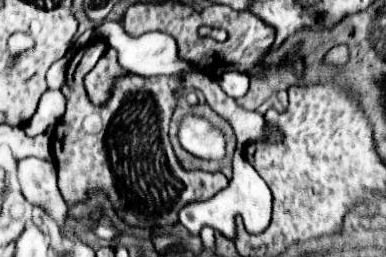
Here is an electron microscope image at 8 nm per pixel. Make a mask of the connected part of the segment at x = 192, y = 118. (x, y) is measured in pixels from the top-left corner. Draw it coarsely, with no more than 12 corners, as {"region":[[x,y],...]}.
{"region":[[185,115],[177,131],[193,157],[225,159],[225,135],[201,115]]}

